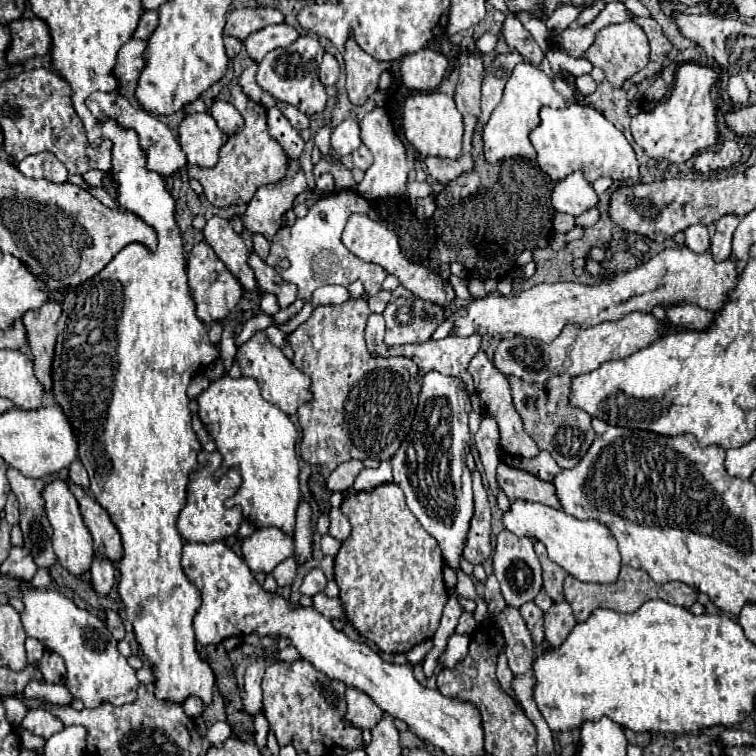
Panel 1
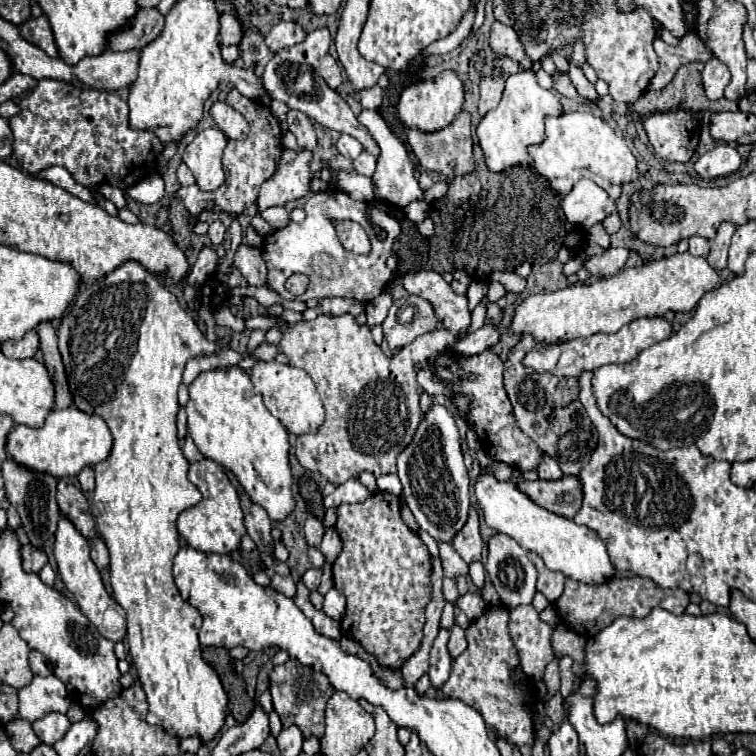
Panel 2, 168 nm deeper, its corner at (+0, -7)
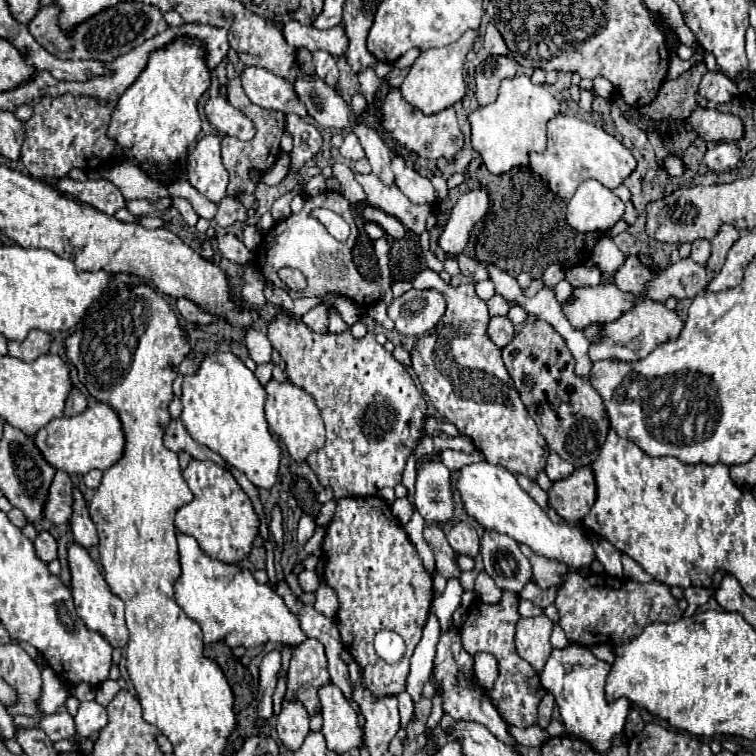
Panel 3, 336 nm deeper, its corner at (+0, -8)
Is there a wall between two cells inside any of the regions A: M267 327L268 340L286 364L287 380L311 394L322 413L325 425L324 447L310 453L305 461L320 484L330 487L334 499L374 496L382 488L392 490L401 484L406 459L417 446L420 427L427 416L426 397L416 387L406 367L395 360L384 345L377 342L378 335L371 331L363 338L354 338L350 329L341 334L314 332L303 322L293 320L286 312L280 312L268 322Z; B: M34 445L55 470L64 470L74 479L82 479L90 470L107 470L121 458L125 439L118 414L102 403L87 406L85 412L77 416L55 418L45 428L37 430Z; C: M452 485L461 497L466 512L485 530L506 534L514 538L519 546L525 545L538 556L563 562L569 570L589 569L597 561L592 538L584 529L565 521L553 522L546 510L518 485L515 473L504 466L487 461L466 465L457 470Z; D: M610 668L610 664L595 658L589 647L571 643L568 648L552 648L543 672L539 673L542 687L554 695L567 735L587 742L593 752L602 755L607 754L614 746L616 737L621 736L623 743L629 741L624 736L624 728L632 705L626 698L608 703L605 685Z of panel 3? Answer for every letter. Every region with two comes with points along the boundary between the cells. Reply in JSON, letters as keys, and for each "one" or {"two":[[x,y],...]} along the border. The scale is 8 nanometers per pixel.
{"A":"one","B":"one","C":"one","D":"one"}

